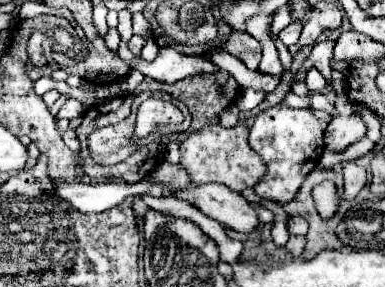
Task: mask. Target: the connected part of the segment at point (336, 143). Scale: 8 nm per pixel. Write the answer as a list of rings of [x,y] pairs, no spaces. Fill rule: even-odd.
[[[337,98],[335,110],[337,110],[337,116],[333,116],[333,120],[325,130],[325,146],[339,152],[339,150],[345,150],[349,144],[365,138],[367,126],[361,120],[361,116],[353,114],[351,102],[347,98]]]

